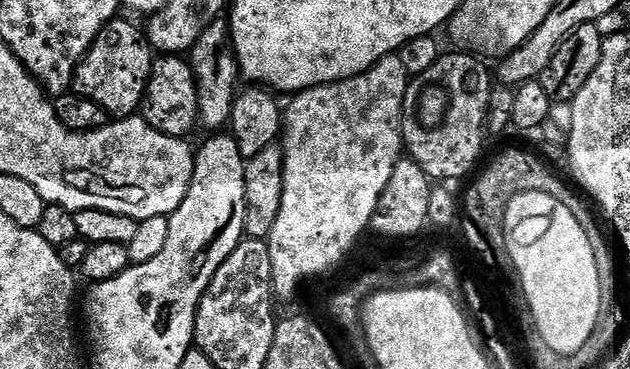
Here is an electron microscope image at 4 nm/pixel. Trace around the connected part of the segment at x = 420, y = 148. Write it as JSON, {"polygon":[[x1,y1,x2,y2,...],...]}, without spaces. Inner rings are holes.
{"polygon":[[453,50,450,56,449,53,442,55,441,60,435,62,431,70,427,70,427,80,443,78,453,88,455,102,451,102,445,110,443,130,417,130,417,124,401,122,401,139,408,159,423,166,429,179,434,182,461,180,469,171,472,173,478,167,477,159,481,156,481,147,487,141,489,103,495,87,490,69,488,72,480,63,484,64,476,55]]}

